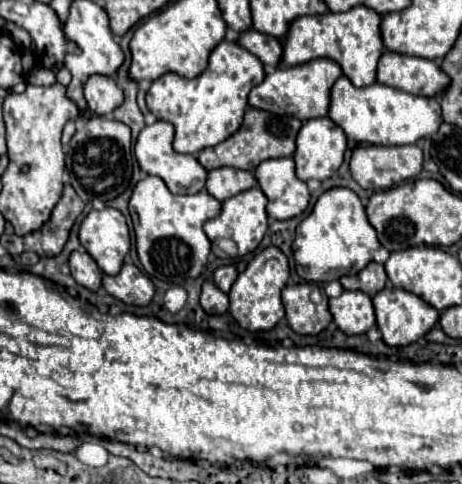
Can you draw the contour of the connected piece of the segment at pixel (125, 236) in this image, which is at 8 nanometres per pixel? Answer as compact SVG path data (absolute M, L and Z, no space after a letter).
M115 208L91 210L81 224L79 240L109 276L115 276L121 270L123 260L131 250L127 220Z

